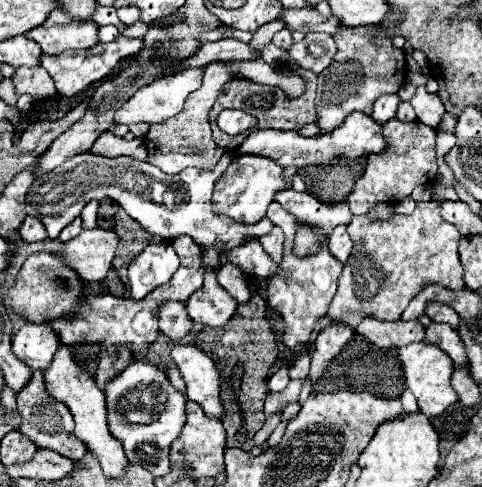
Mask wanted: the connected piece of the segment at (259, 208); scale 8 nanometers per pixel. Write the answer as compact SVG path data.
M237 156L229 164L227 172L217 180L213 190L213 212L229 216L233 220L241 220L241 224L255 224L267 212L267 206L273 202L273 194L277 190L285 190L287 182L281 176L283 168L273 160L263 156Z

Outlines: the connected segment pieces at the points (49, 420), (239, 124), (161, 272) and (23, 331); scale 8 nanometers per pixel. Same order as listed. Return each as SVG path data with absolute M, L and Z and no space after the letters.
M35 372L31 376L31 380L27 382L27 386L19 392L17 408L19 408L19 414L21 414L21 428L19 428L21 434L29 436L29 440L33 440L39 448L55 450L61 456L67 456L71 460L81 460L87 454L87 448L83 446L83 442L73 436L75 424L73 424L71 412L65 408L65 404L61 404L59 400L53 400L53 396L49 398L43 372Z
M223 110L219 114L219 126L227 134L241 134L241 132L253 130L255 124L257 124L257 118L245 114L243 110Z
M169 240L161 244L147 244L133 264L129 264L129 292L133 298L147 296L153 288L171 280L179 268L179 256L173 252Z
M23 324L13 336L13 352L31 370L45 370L53 362L55 352L61 348L61 338L51 326Z

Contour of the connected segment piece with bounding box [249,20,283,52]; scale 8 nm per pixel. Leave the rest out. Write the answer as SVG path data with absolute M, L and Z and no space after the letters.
M273 20L273 22L267 22L263 24L255 34L253 34L253 40L249 42L249 46L257 52L263 52L263 48L271 42L271 38L283 28L283 22L281 20Z

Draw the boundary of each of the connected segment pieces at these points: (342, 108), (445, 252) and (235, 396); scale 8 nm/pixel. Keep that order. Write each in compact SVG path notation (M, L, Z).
M341 26L333 38L337 44L335 60L325 72L319 74L319 86L317 86L317 120L319 134L331 132L333 128L339 128L339 124L345 122L345 118L353 112L373 112L373 104L383 94L393 94L401 88L407 74L405 64L405 52L395 48L391 40L383 44L373 44L367 36L367 26L361 28L347 28Z
M433 200L417 202L411 216L397 212L393 212L389 220L371 220L369 214L353 216L347 224L347 232L353 240L353 252L344 264L327 316L313 330L311 344L315 342L315 336L332 322L347 322L355 328L365 316L397 320L425 284L439 284L451 290L465 288L457 252L463 236L453 224L441 218L439 206Z
M251 277L248 281L248 287L251 290L253 298L245 304L237 306L237 316L233 316L233 320L229 320L229 324L225 324L225 328L209 328L205 326L201 332L195 334L195 346L201 348L201 352L205 352L217 366L219 370L219 378L221 378L221 402L225 408L225 416L221 418L223 428L227 432L227 448L241 448L245 452L249 452L253 448L253 436L257 430L263 428L265 416L263 416L263 400L267 396L267 374L269 368L273 366L275 358L277 358L277 340L275 334L269 328L267 316L265 316L265 308L267 302L263 300L266 296L267 283L256 277Z

